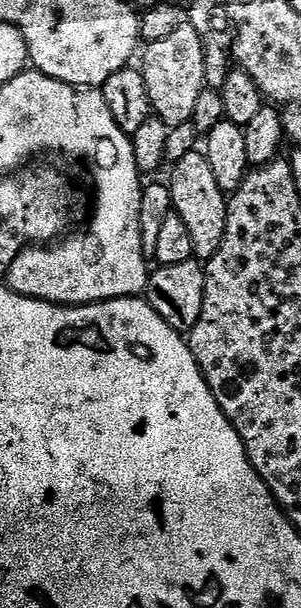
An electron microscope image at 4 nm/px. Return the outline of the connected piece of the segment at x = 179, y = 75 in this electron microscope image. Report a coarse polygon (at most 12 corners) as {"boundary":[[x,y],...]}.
{"boundary":[[185,27],[143,50],[152,112],[194,115],[196,40]]}

